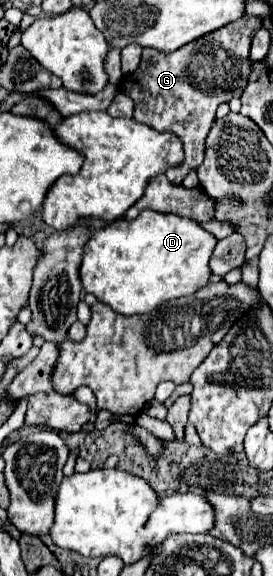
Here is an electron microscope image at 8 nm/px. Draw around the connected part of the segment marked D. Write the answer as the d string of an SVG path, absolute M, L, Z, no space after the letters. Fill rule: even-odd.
M143 210L133 222L119 220L115 224L103 226L95 230L95 234L89 238L85 244L85 256L79 268L83 288L99 302L109 304L115 312L133 316L133 314L149 314L153 308L161 306L163 302L181 298L181 296L191 296L205 284L209 284L211 278L211 268L209 260L213 256L217 238L203 230L195 220L189 220L185 216L177 214L163 214L155 210Z

